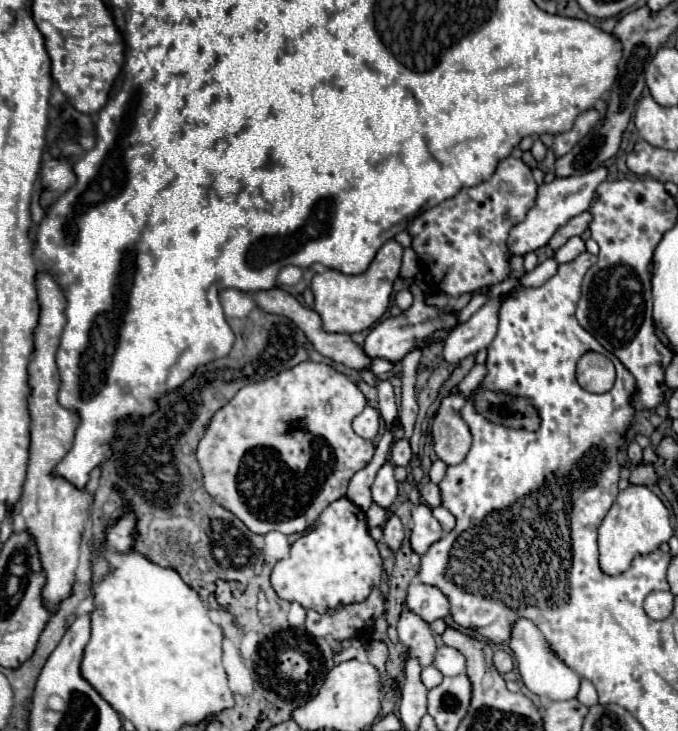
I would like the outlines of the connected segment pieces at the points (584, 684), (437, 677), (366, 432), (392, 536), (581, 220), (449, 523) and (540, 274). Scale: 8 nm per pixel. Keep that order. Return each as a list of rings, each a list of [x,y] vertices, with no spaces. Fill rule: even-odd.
[[[586,678],[580,680],[580,690],[578,690],[578,696],[576,696],[576,698],[578,698],[584,706],[592,706],[592,704],[598,702],[596,690],[594,690],[594,686],[592,686],[590,680],[586,680]]]
[[[428,666],[428,668],[424,668],[422,670],[422,682],[424,682],[424,686],[428,688],[428,690],[432,690],[434,686],[438,686],[440,682],[442,682],[442,674],[440,674],[440,670],[438,668],[434,668],[434,666]]]
[[[366,406],[352,422],[352,428],[354,432],[360,436],[360,438],[366,438],[366,440],[374,440],[378,436],[378,430],[380,430],[380,414]]]
[[[390,516],[390,518],[386,520],[386,524],[384,524],[384,544],[386,544],[392,552],[396,552],[396,550],[400,548],[402,540],[404,540],[402,522],[400,522],[398,516]]]
[[[582,212],[582,214],[578,214],[578,216],[574,216],[566,226],[562,226],[562,228],[550,238],[550,246],[552,246],[554,250],[558,250],[568,238],[580,236],[580,234],[588,228],[590,222],[592,222],[592,214],[590,214],[590,212]]]
[[[442,506],[432,508],[432,514],[434,514],[434,518],[442,524],[442,530],[444,530],[444,532],[450,532],[450,530],[454,528],[454,516],[452,516],[448,510],[444,510]]]
[[[532,270],[520,278],[522,286],[540,286],[544,280],[550,280],[556,274],[556,270]]]

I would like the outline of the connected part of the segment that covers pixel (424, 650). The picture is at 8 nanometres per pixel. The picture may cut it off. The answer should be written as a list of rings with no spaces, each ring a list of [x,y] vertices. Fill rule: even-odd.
[[[408,608],[402,610],[402,614],[400,614],[398,636],[400,636],[400,644],[404,648],[402,660],[404,660],[406,652],[412,652],[414,656],[418,656],[422,666],[428,666],[434,662],[434,654],[436,654],[434,634],[432,634],[428,622],[422,620],[418,614],[410,612]]]

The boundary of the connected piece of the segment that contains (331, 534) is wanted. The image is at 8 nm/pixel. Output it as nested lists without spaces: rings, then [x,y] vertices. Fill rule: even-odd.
[[[348,498],[334,500],[320,514],[318,526],[312,526],[306,534],[302,534],[290,546],[290,556],[280,560],[272,568],[272,576],[270,578],[272,578],[272,586],[274,586],[276,594],[282,600],[298,602],[300,606],[304,606],[308,610],[316,610],[320,614],[324,614],[328,610],[334,610],[334,608],[340,608],[340,606],[348,606],[348,604],[366,600],[370,596],[372,588],[376,588],[380,584],[380,578],[382,578],[382,556],[380,556],[380,550],[378,550],[376,542],[372,540],[372,536],[368,532],[366,514],[362,512],[362,508],[352,504]]]

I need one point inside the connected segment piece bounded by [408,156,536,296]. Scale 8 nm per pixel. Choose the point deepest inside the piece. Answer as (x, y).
(462, 241)

